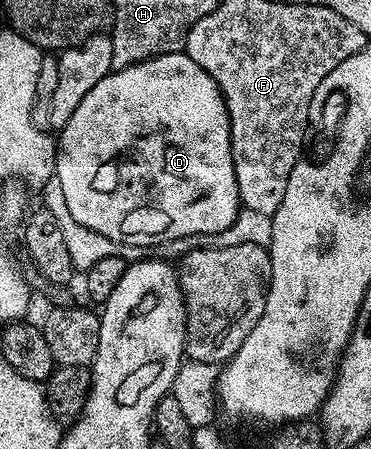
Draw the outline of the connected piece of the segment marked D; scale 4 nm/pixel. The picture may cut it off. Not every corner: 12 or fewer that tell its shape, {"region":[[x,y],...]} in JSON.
{"region":[[174,51],[57,135],[77,225],[150,249],[241,212],[217,81]]}

